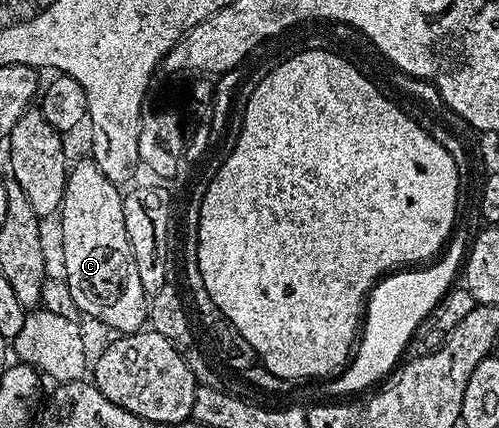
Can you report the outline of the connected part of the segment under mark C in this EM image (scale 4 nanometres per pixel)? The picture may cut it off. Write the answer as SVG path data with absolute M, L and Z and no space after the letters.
M86 158L66 173L66 193L62 199L62 268L66 271L64 281L72 294L72 300L83 317L98 319L111 333L137 332L148 320L148 293L140 286L140 274L136 271L136 258L128 242L124 226L123 193L96 166L93 159Z

